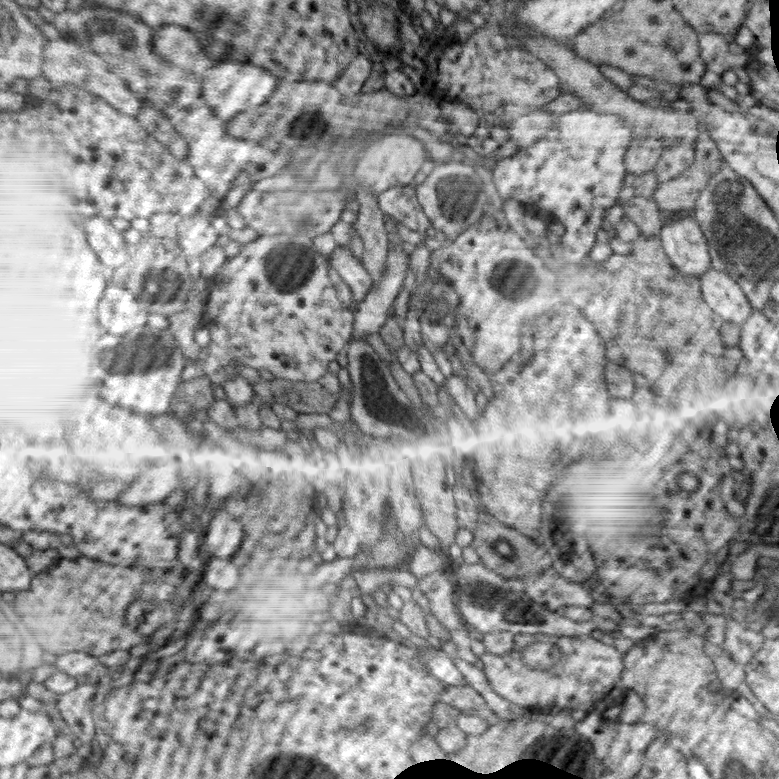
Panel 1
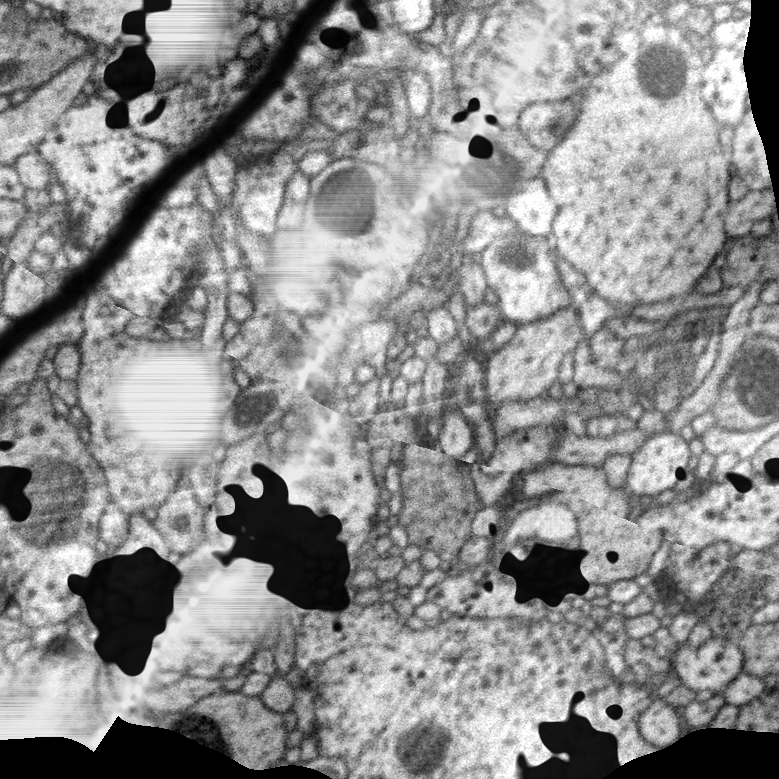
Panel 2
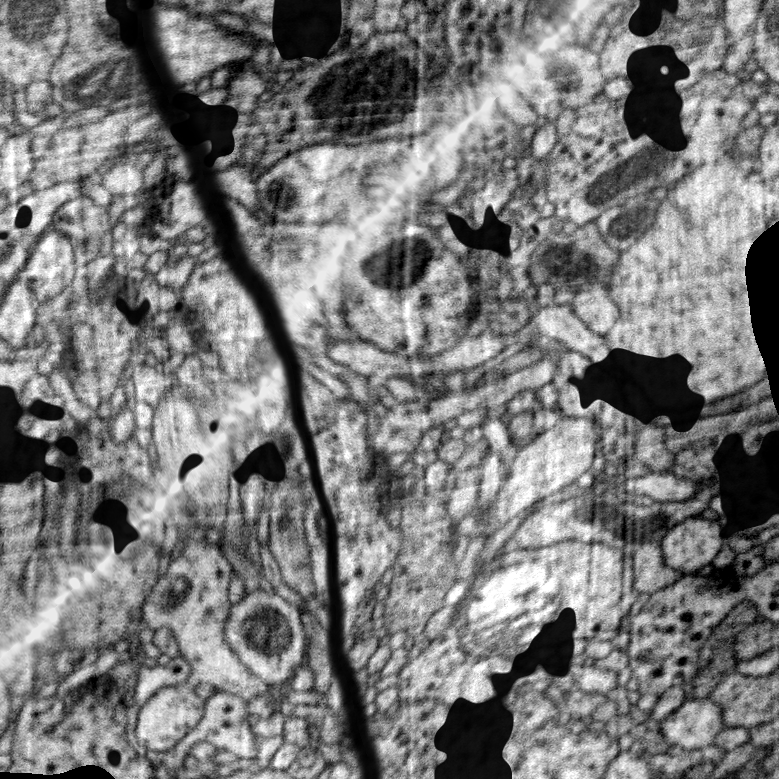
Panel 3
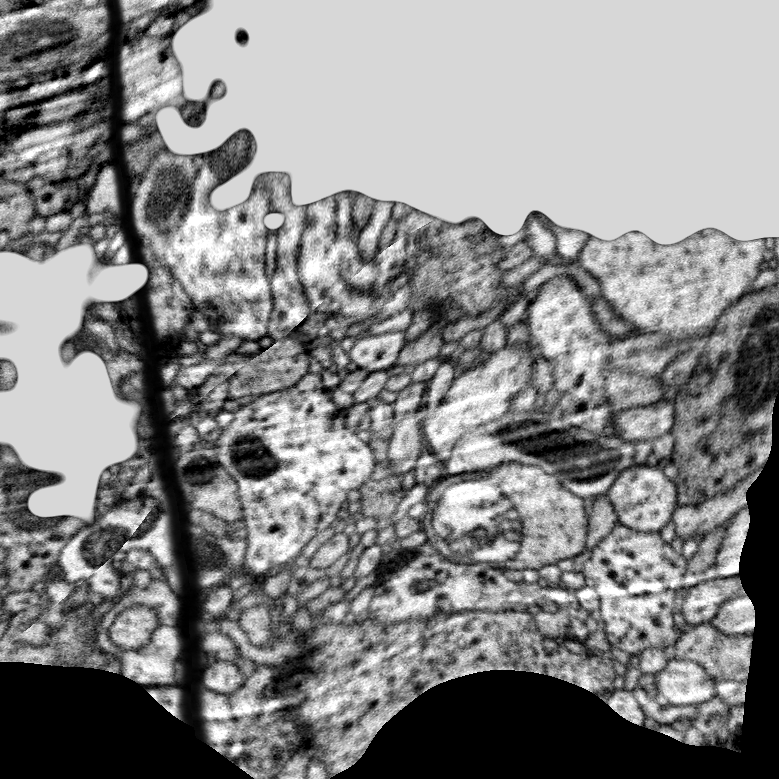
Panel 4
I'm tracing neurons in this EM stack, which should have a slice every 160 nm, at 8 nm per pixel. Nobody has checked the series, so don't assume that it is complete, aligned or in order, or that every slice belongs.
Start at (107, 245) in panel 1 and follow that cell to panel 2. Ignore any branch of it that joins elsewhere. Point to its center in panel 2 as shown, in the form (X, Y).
(546, 124)

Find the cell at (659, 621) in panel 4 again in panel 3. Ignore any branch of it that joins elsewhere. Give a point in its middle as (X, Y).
(676, 622)

